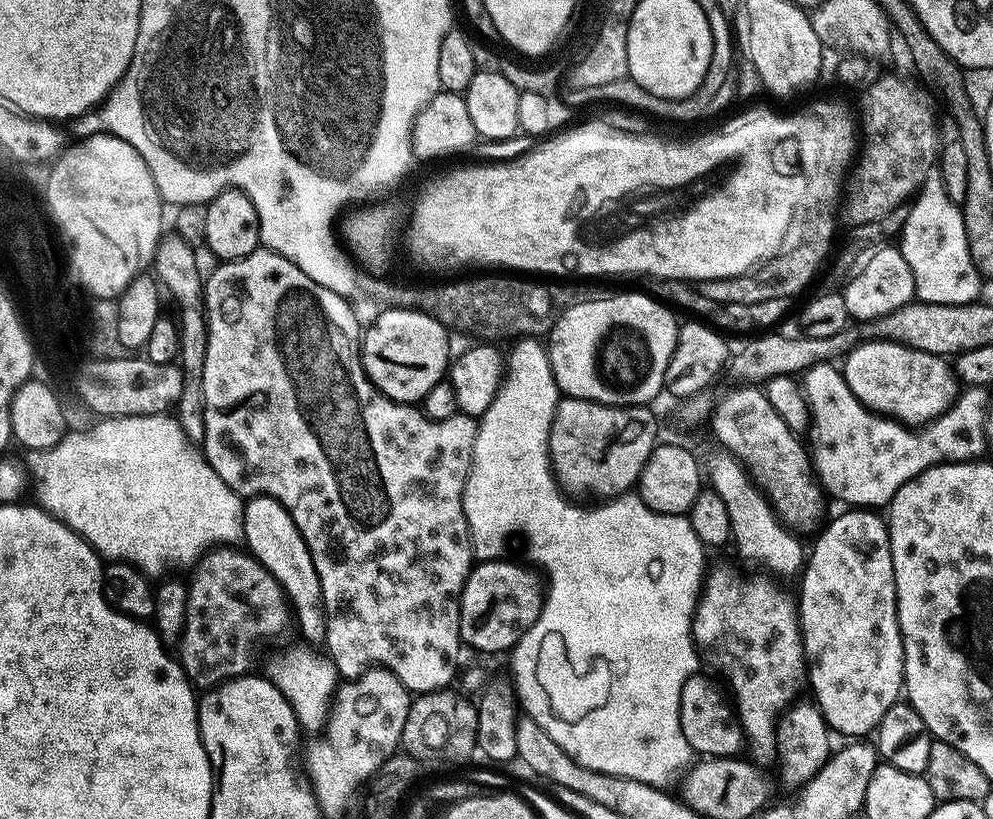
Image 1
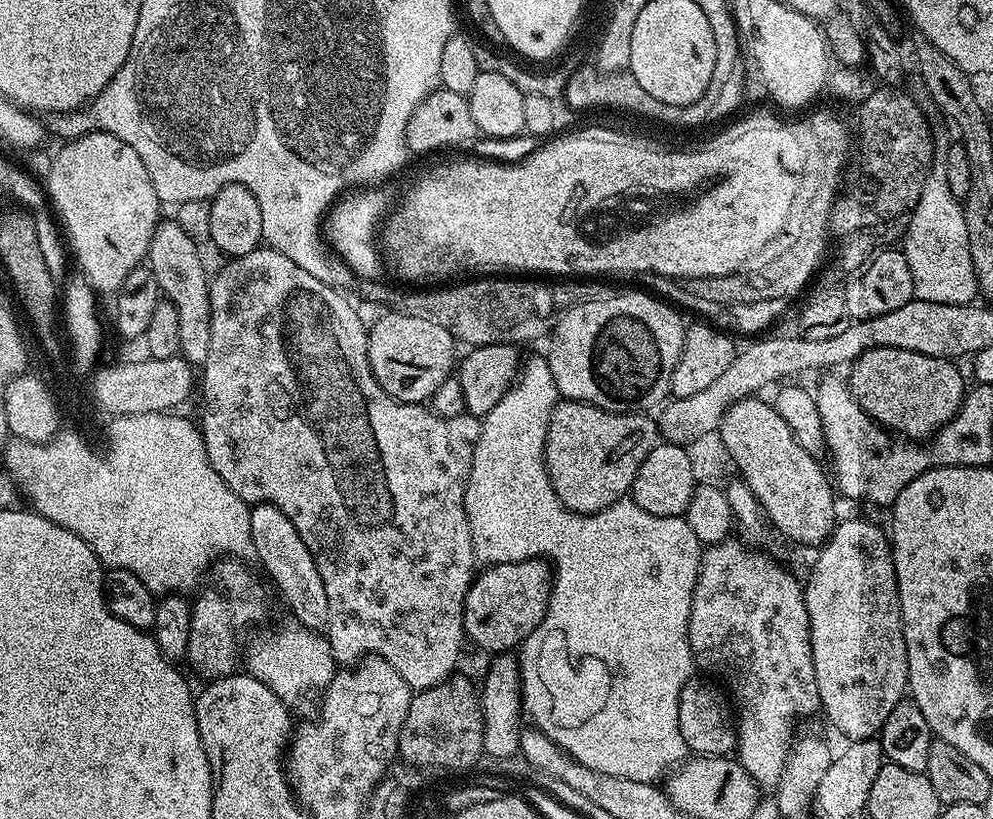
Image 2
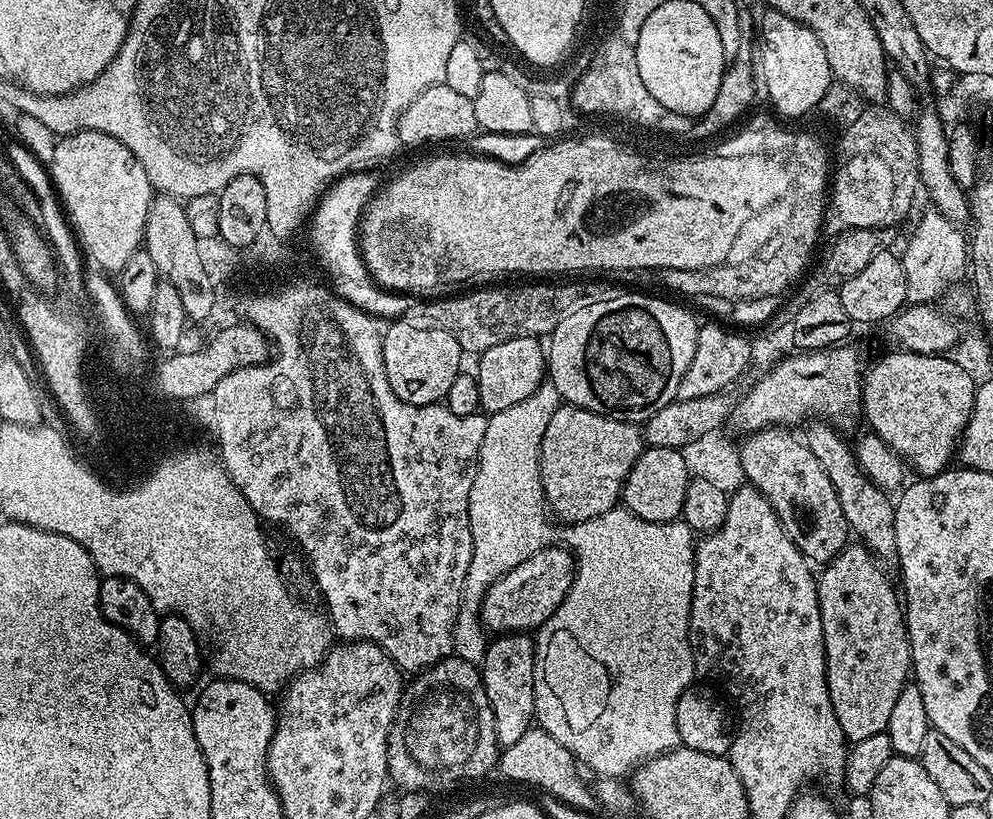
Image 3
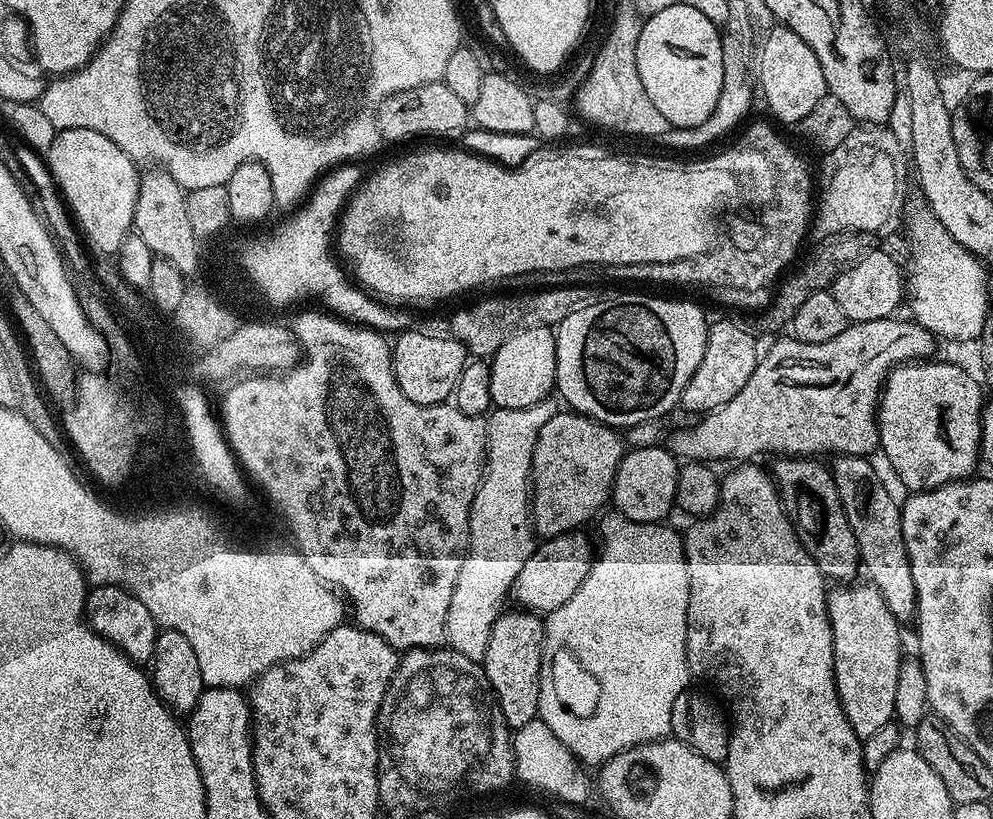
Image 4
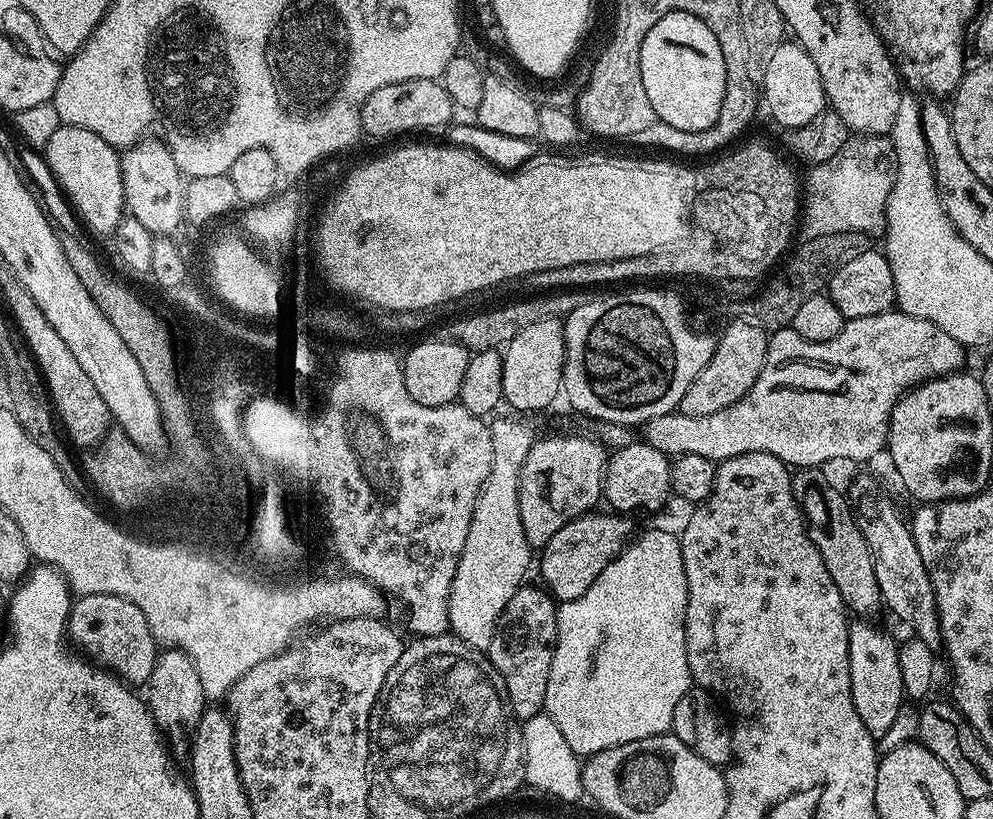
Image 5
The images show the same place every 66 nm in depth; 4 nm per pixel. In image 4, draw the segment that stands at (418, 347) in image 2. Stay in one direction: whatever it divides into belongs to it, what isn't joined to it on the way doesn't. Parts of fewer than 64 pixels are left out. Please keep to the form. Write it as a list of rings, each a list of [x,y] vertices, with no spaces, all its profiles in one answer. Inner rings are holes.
[[[407,330],[401,331],[392,344],[392,369],[396,381],[402,394],[415,404],[445,403],[455,393],[458,378],[469,360],[469,351],[446,336],[429,338],[416,330]]]

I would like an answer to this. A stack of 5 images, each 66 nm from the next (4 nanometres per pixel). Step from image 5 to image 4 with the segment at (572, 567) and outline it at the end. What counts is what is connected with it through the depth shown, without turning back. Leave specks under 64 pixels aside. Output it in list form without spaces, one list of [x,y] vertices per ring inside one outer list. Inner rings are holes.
[[[583,531],[564,532],[560,536],[547,537],[537,543],[536,549],[526,558],[526,566],[522,566],[522,574],[512,584],[511,595],[516,596],[517,605],[525,606],[538,614],[550,614],[558,610],[586,582],[586,574],[590,574],[594,559],[594,544],[584,537]]]

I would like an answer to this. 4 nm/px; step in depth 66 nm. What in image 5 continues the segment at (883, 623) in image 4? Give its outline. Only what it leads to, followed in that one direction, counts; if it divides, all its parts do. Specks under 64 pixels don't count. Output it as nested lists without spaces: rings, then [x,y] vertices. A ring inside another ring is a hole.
[[[852,622],[848,626],[848,654],[850,658],[850,694],[862,726],[879,737],[890,730],[898,710],[905,707],[906,693],[902,686],[902,670],[898,670],[898,644],[872,622]]]

